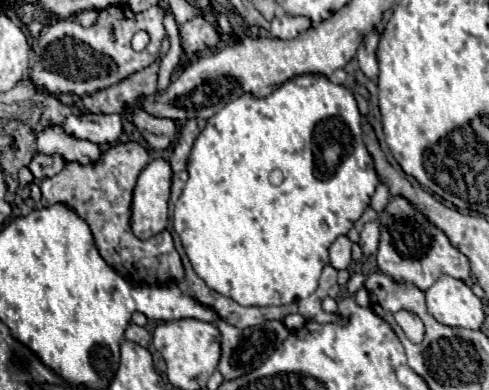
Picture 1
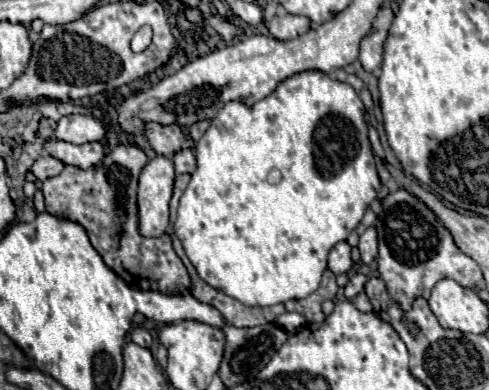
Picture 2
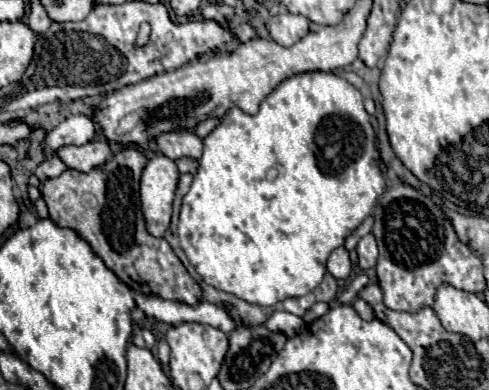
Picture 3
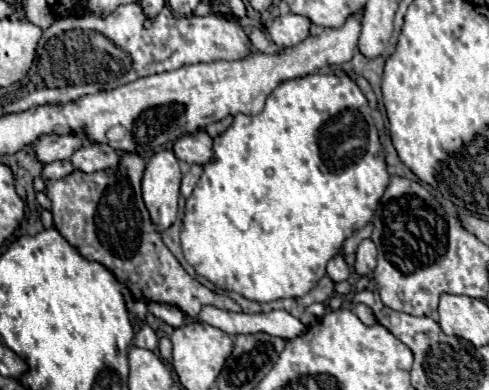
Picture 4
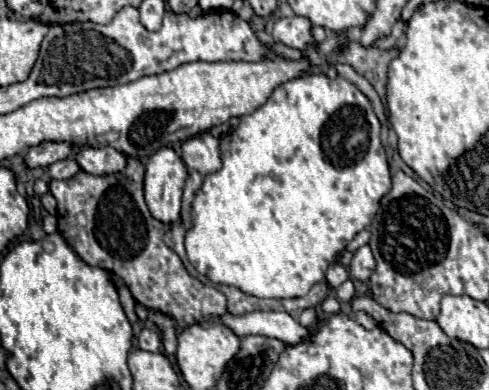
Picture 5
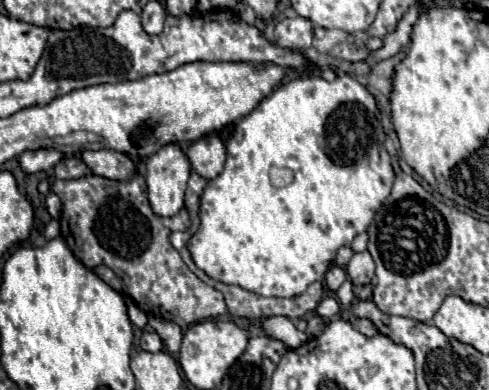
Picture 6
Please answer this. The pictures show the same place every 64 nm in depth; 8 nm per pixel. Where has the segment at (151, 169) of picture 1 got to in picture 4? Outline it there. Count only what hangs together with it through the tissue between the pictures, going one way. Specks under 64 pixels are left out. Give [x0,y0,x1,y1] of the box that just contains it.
[142,150,180,230]

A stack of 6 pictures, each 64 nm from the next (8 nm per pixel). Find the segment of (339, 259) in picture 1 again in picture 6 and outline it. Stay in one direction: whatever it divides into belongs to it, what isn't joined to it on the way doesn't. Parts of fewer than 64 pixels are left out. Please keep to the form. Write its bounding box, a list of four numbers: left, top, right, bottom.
[326,266,346,292]

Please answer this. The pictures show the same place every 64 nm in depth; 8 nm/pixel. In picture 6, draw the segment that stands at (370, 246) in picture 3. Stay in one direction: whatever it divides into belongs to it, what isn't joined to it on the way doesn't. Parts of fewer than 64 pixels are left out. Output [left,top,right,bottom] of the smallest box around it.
[346,252,374,286]

